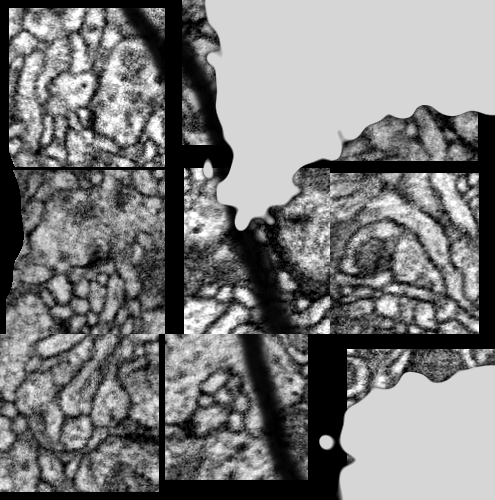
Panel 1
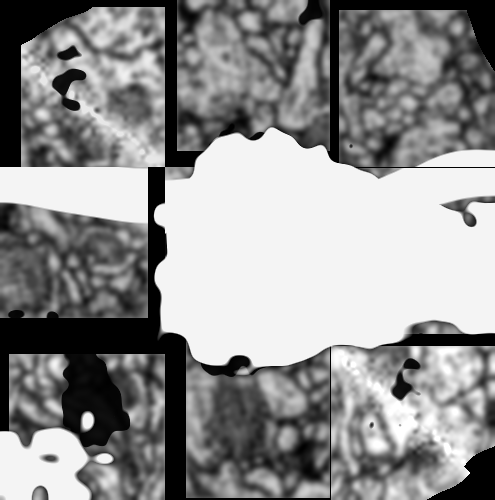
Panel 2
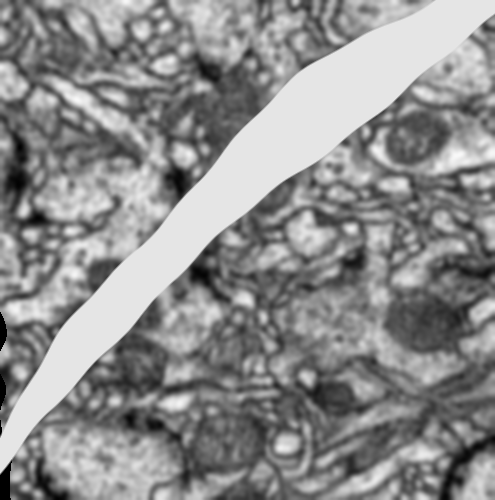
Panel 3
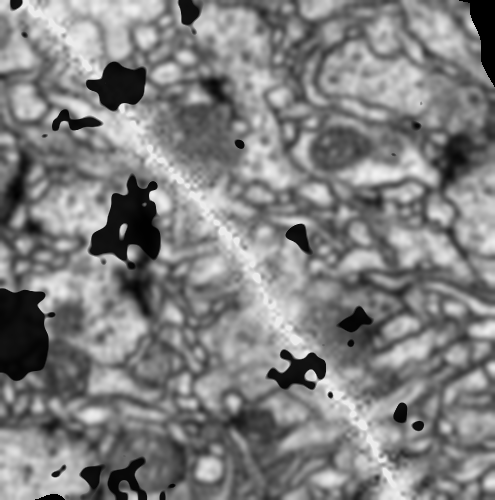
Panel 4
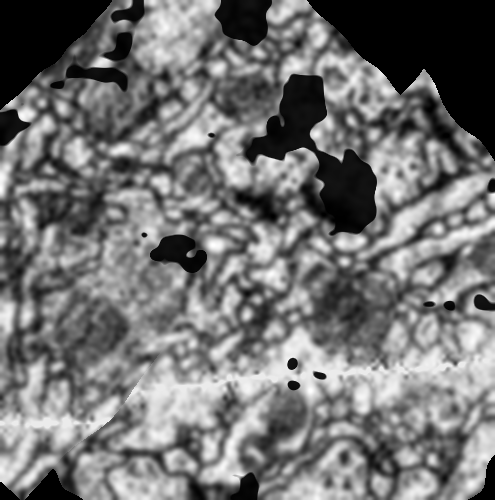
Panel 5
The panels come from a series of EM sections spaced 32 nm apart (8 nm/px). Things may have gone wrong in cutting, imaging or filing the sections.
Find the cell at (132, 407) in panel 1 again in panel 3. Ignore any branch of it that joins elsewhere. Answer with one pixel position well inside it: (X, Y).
(52, 160)

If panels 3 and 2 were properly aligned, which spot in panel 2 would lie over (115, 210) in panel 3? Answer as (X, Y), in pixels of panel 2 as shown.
(190, 67)

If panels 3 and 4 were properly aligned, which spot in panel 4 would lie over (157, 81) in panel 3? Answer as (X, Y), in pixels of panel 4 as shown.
(154, 89)

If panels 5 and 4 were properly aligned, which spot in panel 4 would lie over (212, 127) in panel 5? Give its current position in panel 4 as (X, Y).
(107, 374)

